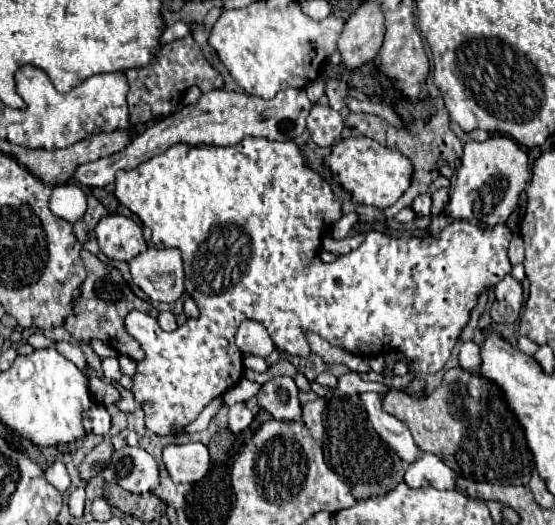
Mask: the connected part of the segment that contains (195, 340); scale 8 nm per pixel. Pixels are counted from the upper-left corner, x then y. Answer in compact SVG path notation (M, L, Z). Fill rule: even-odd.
M247 137L237 145L231 147L215 147L215 145L187 145L187 143L177 143L171 145L165 153L151 157L149 161L139 163L135 169L129 171L119 171L115 177L115 197L129 207L141 221L153 231L153 245L155 247L179 247L183 253L183 265L185 265L185 287L187 293L193 297L193 301L199 305L199 319L187 319L181 327L175 331L163 331L159 327L157 319L141 313L141 311L131 311L125 317L125 331L139 341L139 345L145 351L145 359L137 363L137 371L133 375L133 387L131 393L133 397L141 403L145 411L145 425L157 433L157 435L175 435L181 433L191 421L199 417L203 407L217 395L223 395L227 389L237 385L237 381L243 377L243 365L241 365L241 351L237 349L233 337L235 329L241 321L245 319L255 319L263 323L275 341L275 345L289 355L299 355L307 357L309 355L309 343L305 339L305 331L311 329L319 333L325 341L329 341L335 347L341 347L349 353L361 355L361 357L371 357L371 355L381 355L383 351L397 349L401 351L409 361L411 369L417 373L437 373L443 369L443 365L449 359L449 351L455 347L459 333L471 319L471 311L475 309L479 295L485 287L497 285L501 277L511 273L511 263L507 259L507 247L509 247L509 237L511 231L505 225L495 225L491 229L483 229L477 223L469 221L453 221L449 227L445 227L439 235L435 237L392 237L379 231L370 231L366 234L365 240L357 249L353 249L349 255L337 257L333 263L323 263L319 259L319 229L321 229L321 207L337 207L339 201L335 199L329 183L325 183L317 173L313 173L301 155L301 149L293 141L265 141L265 139L255 139Z

